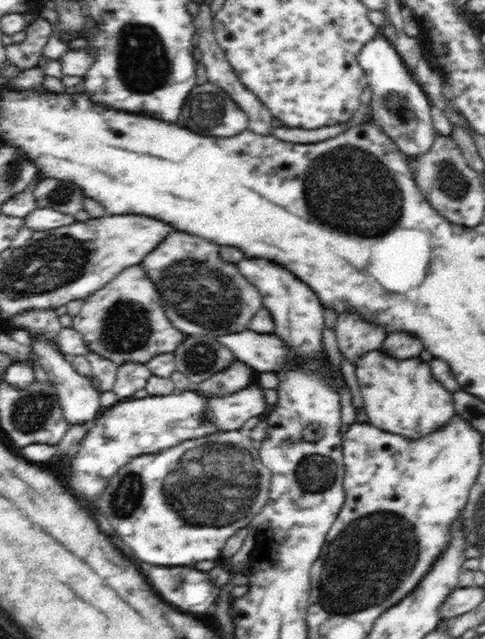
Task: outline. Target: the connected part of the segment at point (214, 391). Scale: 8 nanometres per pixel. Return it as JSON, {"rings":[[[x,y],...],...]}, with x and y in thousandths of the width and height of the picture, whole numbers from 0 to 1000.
{"rings":[[[487,562],[482,570],[474,570],[458,582],[441,585],[437,592],[421,595],[416,601],[402,603],[400,610],[431,624],[470,620],[470,617],[482,617],[482,613],[507,607],[507,603],[518,598],[515,592],[520,592],[520,574]]]}

